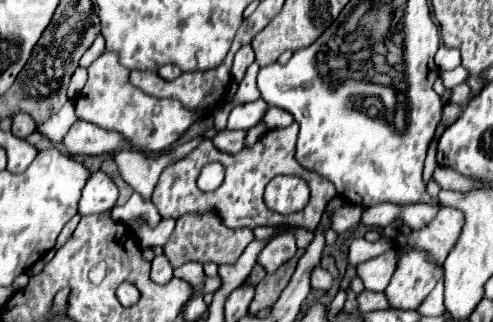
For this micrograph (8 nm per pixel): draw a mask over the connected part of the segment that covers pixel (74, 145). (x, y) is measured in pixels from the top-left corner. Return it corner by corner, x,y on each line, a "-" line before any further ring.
75,122
67,132
63,144
73,156
97,156
97,154
109,154
115,150
131,148
117,132
109,132
87,122

